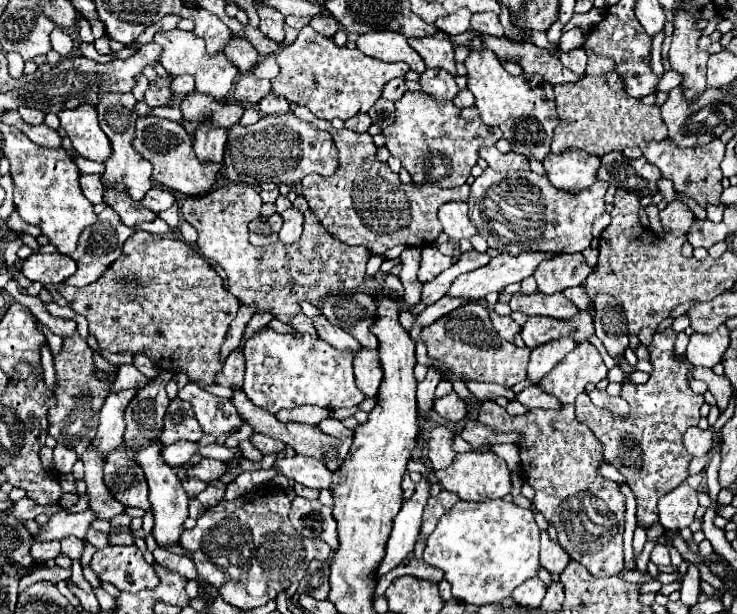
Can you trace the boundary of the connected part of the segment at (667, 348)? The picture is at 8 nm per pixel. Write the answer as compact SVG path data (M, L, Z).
M672 326L654 334L652 344L648 346L650 362L654 364L650 380L640 386L622 386L622 398L630 404L630 414L626 418L616 418L608 414L608 410L596 408L586 392L576 398L576 418L586 424L602 442L606 462L614 464L626 478L626 484L636 496L638 524L644 528L650 528L658 522L658 498L668 494L688 478L686 468L690 454L682 444L682 436L690 426L698 426L700 406L704 404L704 396L694 394L688 384L690 364L676 356L674 342L676 332L672 330Z

